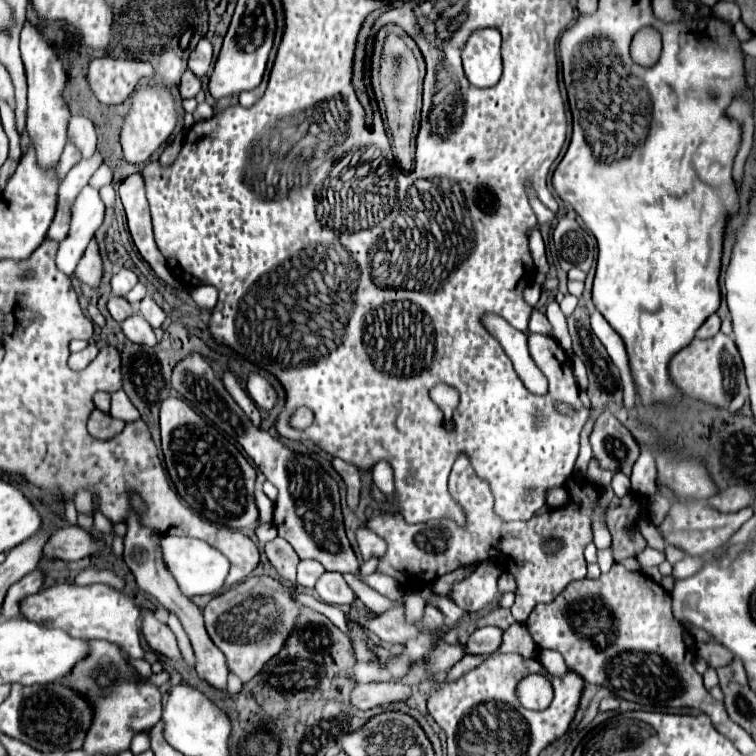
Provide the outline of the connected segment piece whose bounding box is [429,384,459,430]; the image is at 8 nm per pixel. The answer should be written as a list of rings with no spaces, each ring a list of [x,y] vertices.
[[[438,384],[429,391],[430,398],[441,408],[446,427],[453,427],[453,412],[459,404],[458,391],[446,384]]]

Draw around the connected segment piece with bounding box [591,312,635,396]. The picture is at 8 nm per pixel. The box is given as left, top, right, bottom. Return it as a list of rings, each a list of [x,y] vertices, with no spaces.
[[[595,312],[591,316],[591,328],[595,332],[595,336],[603,342],[603,346],[607,348],[613,364],[619,368],[621,372],[621,380],[623,380],[623,388],[627,394],[633,394],[635,396],[635,382],[633,382],[633,376],[631,376],[631,368],[629,368],[629,360],[627,360],[627,350],[625,350],[625,344],[621,340],[621,336],[607,324],[607,320]]]

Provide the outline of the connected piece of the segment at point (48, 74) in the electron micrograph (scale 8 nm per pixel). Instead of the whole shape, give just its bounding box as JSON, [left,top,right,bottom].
[21,22,69,168]

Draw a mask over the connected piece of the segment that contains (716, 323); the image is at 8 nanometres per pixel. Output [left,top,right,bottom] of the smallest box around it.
[695,314,721,340]

